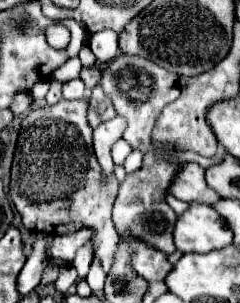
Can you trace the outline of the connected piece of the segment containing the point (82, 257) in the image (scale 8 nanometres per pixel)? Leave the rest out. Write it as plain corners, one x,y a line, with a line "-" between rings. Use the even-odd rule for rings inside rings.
92,243
84,245
78,253
76,253
76,259
74,259
74,269
78,271
78,279
86,279
88,277
88,269
90,269
90,263
92,263

